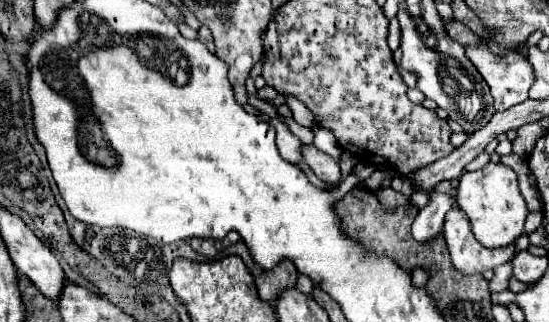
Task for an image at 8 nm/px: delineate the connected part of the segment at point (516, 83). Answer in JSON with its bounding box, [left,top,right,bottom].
[465,42,533,112]

